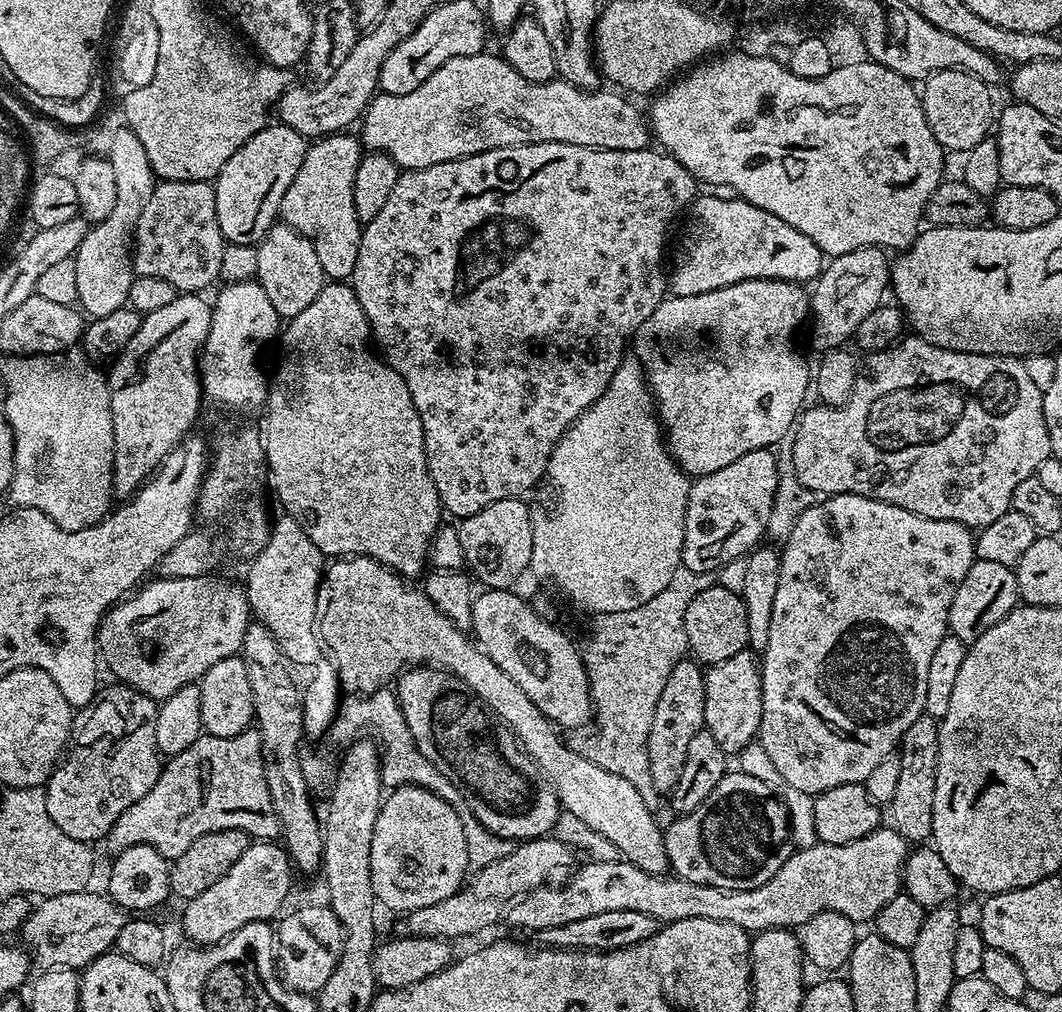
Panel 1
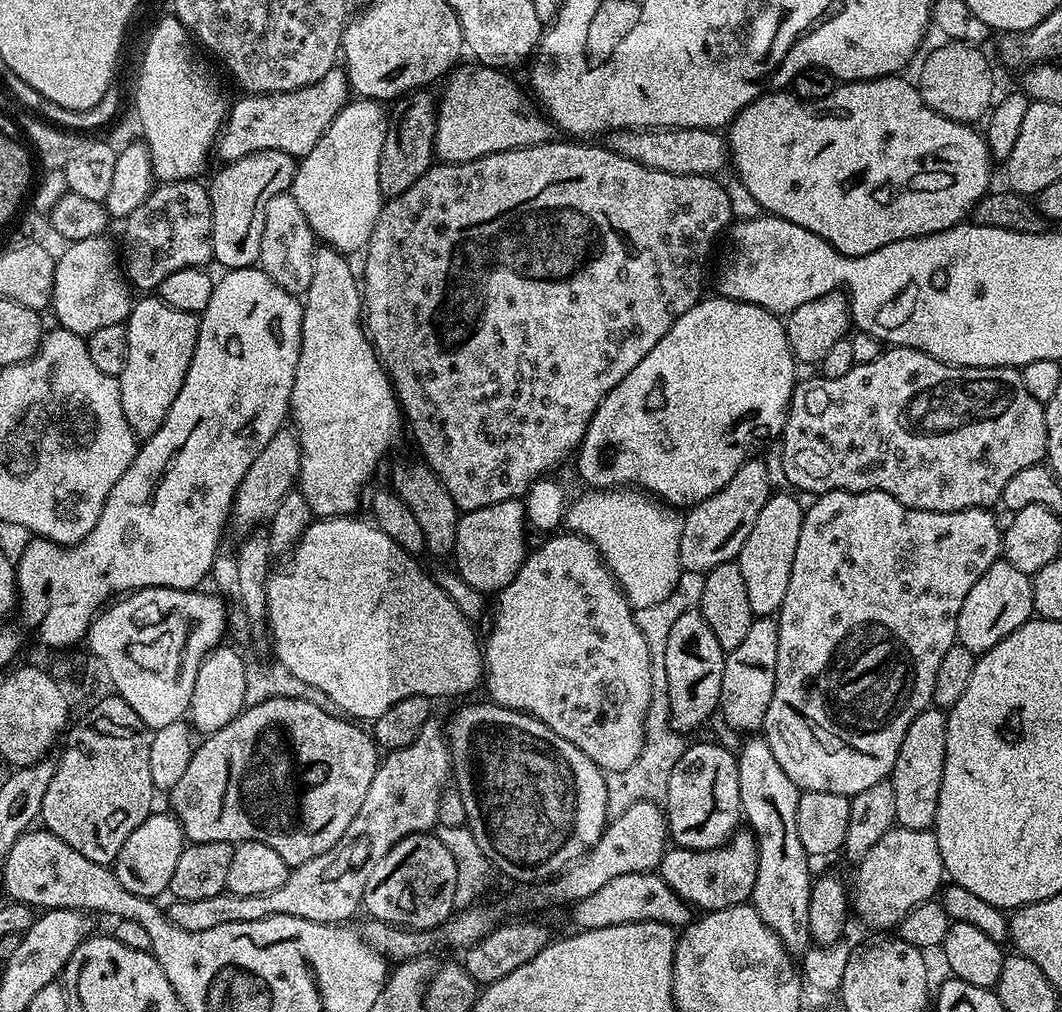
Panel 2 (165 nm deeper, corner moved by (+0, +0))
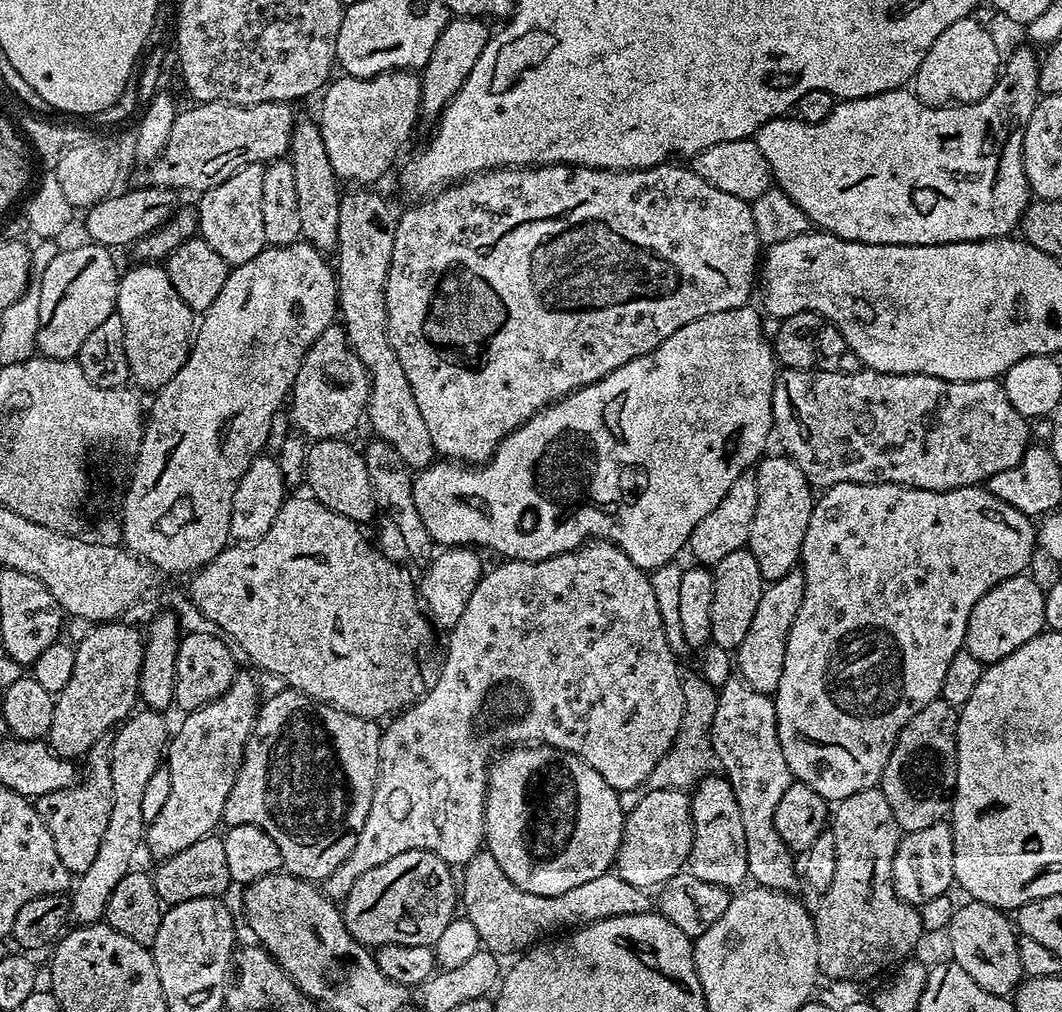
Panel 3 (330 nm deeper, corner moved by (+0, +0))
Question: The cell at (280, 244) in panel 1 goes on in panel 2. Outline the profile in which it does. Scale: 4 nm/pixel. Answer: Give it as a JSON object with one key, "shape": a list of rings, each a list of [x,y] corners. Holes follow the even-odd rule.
{"shape":[[[291,191],[279,192],[266,206],[266,222],[262,222],[262,246],[258,267],[267,274],[282,290],[291,296],[299,297],[307,292],[310,278],[314,278],[314,258],[318,241],[312,233],[306,214],[298,207],[298,202]]]}

